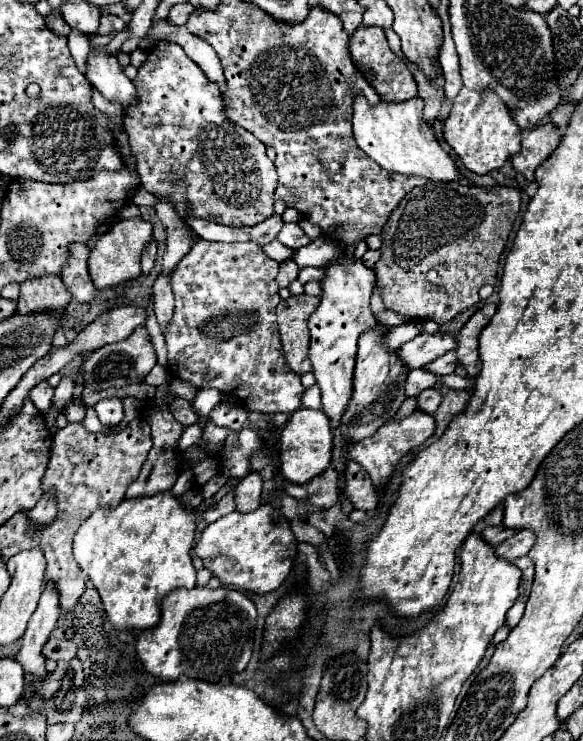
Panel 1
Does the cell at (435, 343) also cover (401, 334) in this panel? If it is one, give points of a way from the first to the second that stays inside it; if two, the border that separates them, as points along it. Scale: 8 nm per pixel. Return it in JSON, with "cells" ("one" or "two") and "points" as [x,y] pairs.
{"cells":"two","points":[[398,349],[403,344],[406,344],[407,342],[414,340],[417,336],[419,336],[419,334],[422,334]]}

